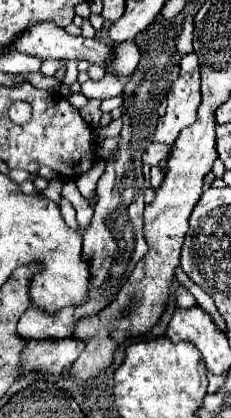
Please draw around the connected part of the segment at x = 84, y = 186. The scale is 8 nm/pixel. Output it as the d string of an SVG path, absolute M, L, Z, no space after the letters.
M99 161L99 163L95 163L85 175L81 175L81 177L77 179L77 189L79 189L79 193L81 193L85 199L93 199L97 181L99 181L99 177L103 175L103 171L105 171L105 161Z

